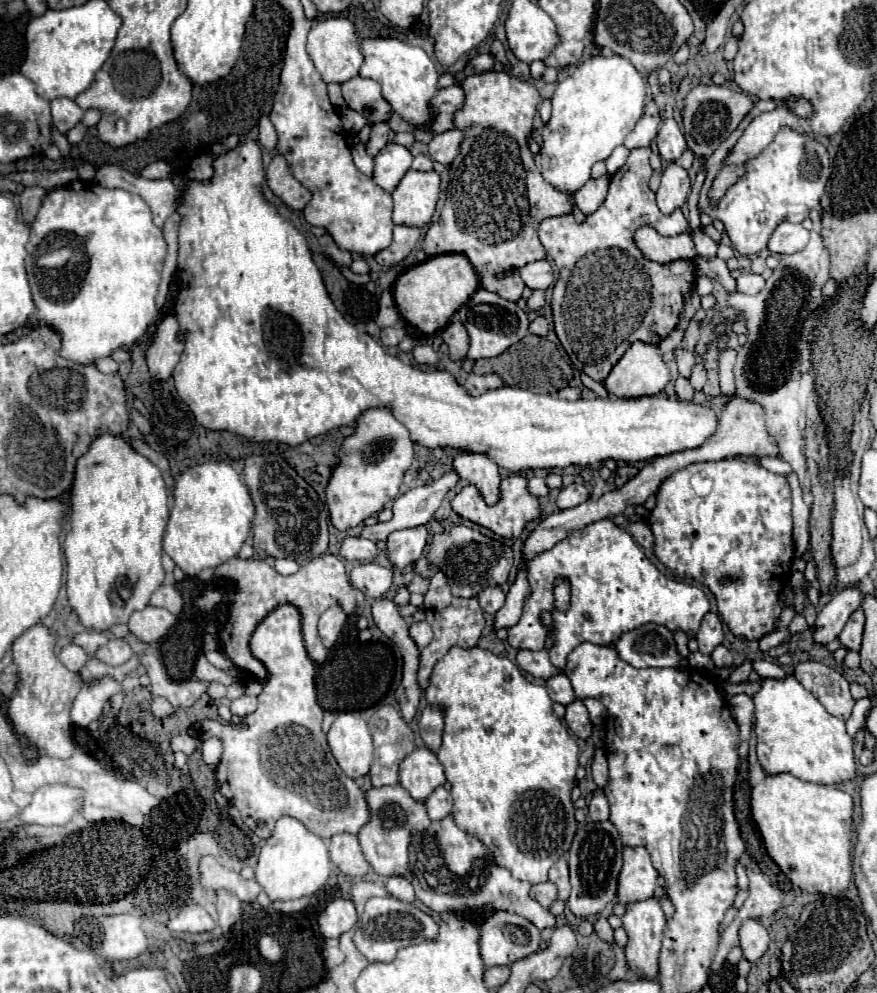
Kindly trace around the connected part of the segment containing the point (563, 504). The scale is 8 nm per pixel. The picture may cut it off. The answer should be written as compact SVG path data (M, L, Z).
M572 483L572 485L560 489L558 499L556 499L556 505L560 509L572 509L572 507L584 503L588 497L590 495L588 495L588 489L584 487L584 483Z

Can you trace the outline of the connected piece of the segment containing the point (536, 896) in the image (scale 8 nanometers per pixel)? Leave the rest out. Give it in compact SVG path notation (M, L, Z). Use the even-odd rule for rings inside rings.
M544 881L544 883L532 885L532 889L530 889L530 897L532 897L534 901L538 901L542 907L548 909L548 907L558 899L558 889L556 889L554 883Z

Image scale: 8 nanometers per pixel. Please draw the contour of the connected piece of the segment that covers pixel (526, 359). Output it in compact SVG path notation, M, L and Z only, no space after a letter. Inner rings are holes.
M526 335L520 343L512 345L508 351L504 351L504 355L498 355L492 359L478 359L474 363L474 373L476 375L496 373L502 377L504 385L520 387L520 389L526 389L532 393L556 393L562 387L566 387L568 381L572 379L572 369L562 359L558 347L552 341L538 337L538 335Z

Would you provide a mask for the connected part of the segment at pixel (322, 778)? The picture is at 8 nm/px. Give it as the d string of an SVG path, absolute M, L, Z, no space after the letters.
M280 605L280 607L276 607L272 613L268 613L266 619L256 627L256 631L254 631L254 635L252 635L252 639L250 639L250 651L252 651L254 657L260 659L260 661L264 663L264 667L268 669L268 679L266 679L266 683L264 683L262 693L258 695L258 709L256 709L252 715L248 715L238 727L232 727L232 725L226 725L226 723L222 725L220 721L204 721L204 725L202 725L204 739L208 739L208 737L218 737L218 739L224 743L224 753L222 753L220 765L218 765L218 769L216 769L222 795L228 799L228 803L232 803L232 805L240 811L242 821L244 821L244 823L248 825L248 829L254 831L260 839L268 839L268 837L272 835L272 831L274 831L276 821L278 821L280 817L284 817L284 815L294 817L294 819L298 819L300 823L304 823L304 825L306 825L314 835L318 835L320 839L330 839L330 837L340 835L340 833L358 835L358 831L370 821L370 807L368 807L368 803L366 803L364 791L362 791L362 789L356 785L356 781L350 779L350 777L338 767L338 763L334 761L334 757L332 757L332 753L330 753L330 747L328 747L328 743L326 743L326 735L322 733L322 713L324 713L324 711L322 711L322 707L320 707L318 701L316 701L316 685L314 685L316 667L314 667L312 659L308 657L306 647L304 647L302 615L300 615L300 611L298 611L294 605Z

